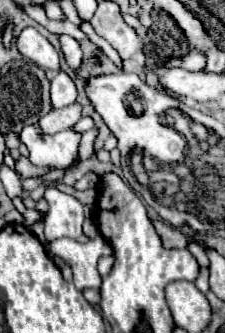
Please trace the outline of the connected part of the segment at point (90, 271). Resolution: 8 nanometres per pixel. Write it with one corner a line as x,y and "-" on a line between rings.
102,236
94,238
94,242
82,244
78,240
72,238
58,238
54,242
50,242
50,252
54,256
60,256
74,274
74,286
78,290
86,290
86,288
100,288
100,274
96,270
96,262
100,256
112,254
114,250
110,248
110,244
106,244
106,240
102,240

